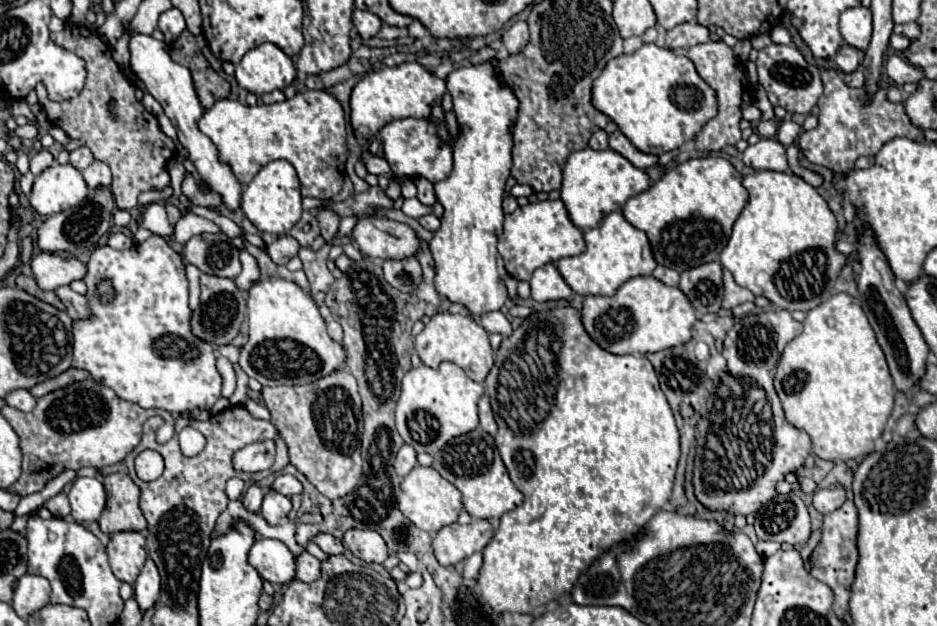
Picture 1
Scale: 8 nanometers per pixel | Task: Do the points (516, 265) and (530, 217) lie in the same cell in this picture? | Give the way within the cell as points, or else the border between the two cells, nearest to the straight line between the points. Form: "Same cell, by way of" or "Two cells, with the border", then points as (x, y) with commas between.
Same cell, by way of (515, 237)

